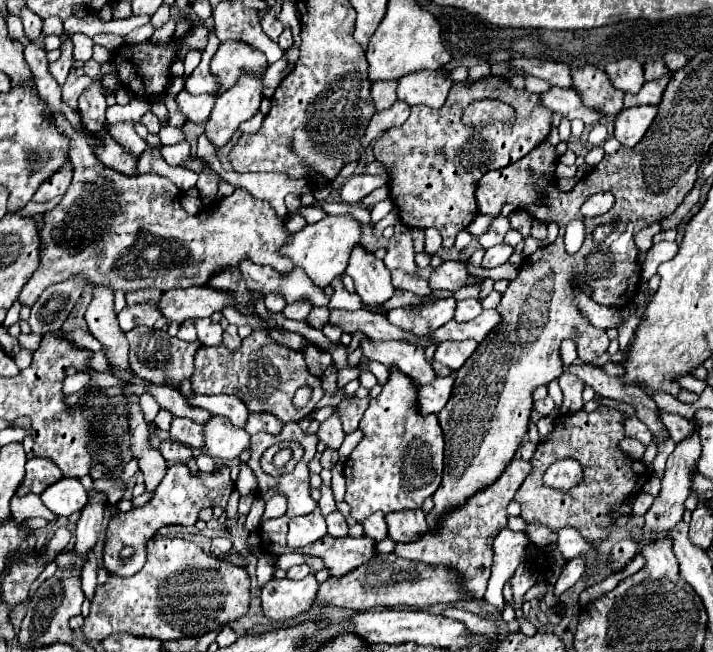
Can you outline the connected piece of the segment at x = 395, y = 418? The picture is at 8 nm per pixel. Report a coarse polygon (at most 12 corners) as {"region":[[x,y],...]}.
{"region":[[391,367],[345,465],[345,503],[419,509],[441,483],[443,431]]}

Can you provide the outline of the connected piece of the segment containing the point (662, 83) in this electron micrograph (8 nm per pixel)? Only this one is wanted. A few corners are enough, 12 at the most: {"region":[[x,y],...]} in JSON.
{"region":[[671,73],[625,95],[625,107],[659,105]]}

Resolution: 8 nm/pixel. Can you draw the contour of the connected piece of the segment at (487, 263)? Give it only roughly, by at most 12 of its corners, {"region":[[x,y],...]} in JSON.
{"region":[[507,243],[485,251],[483,267],[499,267],[507,263],[513,247]]}

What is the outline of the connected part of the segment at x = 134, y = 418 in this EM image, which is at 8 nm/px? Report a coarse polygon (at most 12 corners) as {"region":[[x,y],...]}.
{"region":[[125,393],[131,417],[131,451],[153,493],[167,461],[149,443],[139,397]]}

